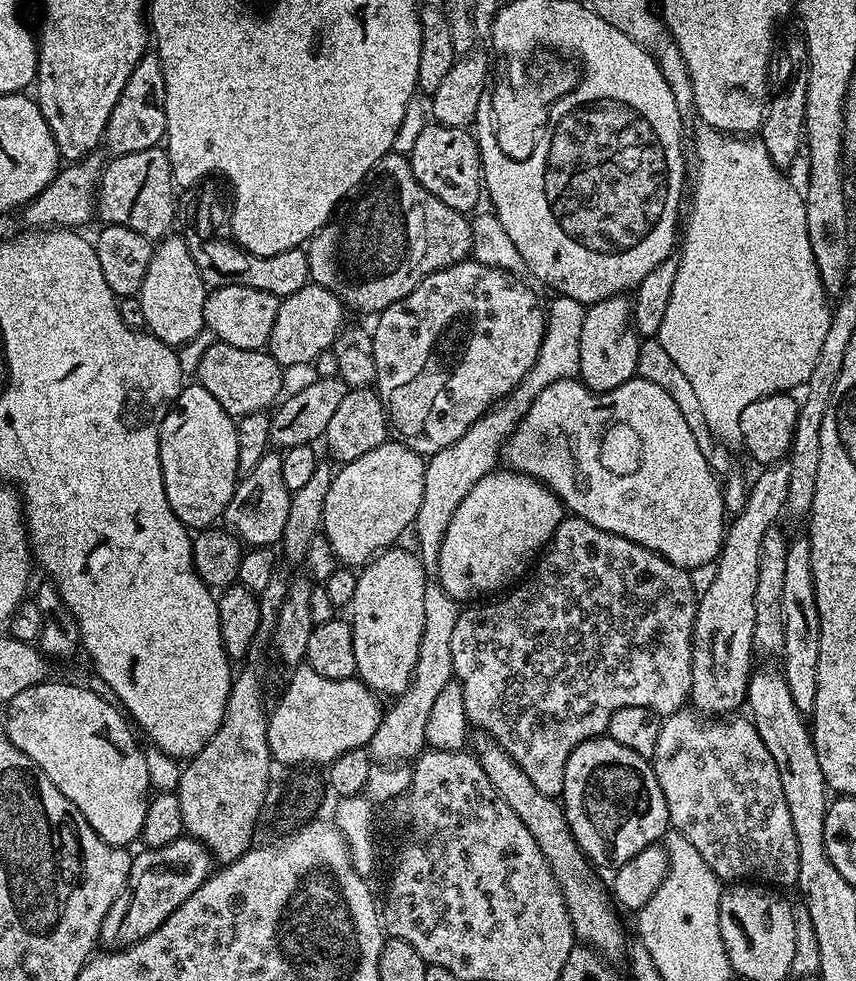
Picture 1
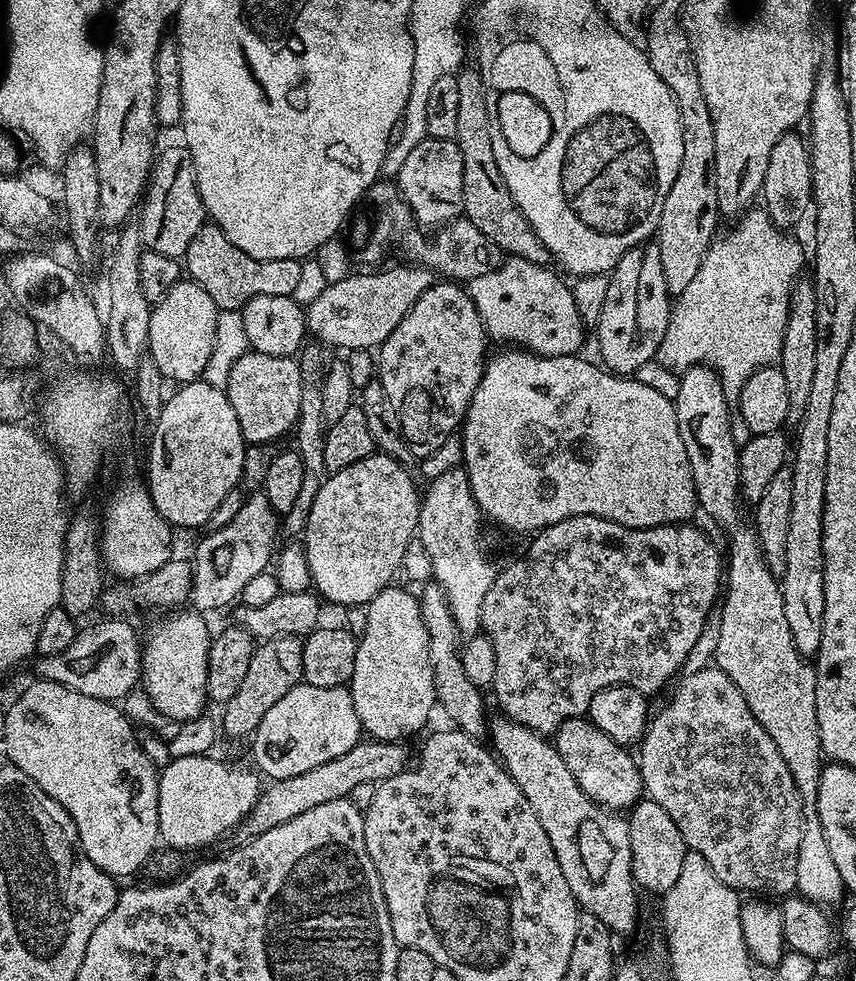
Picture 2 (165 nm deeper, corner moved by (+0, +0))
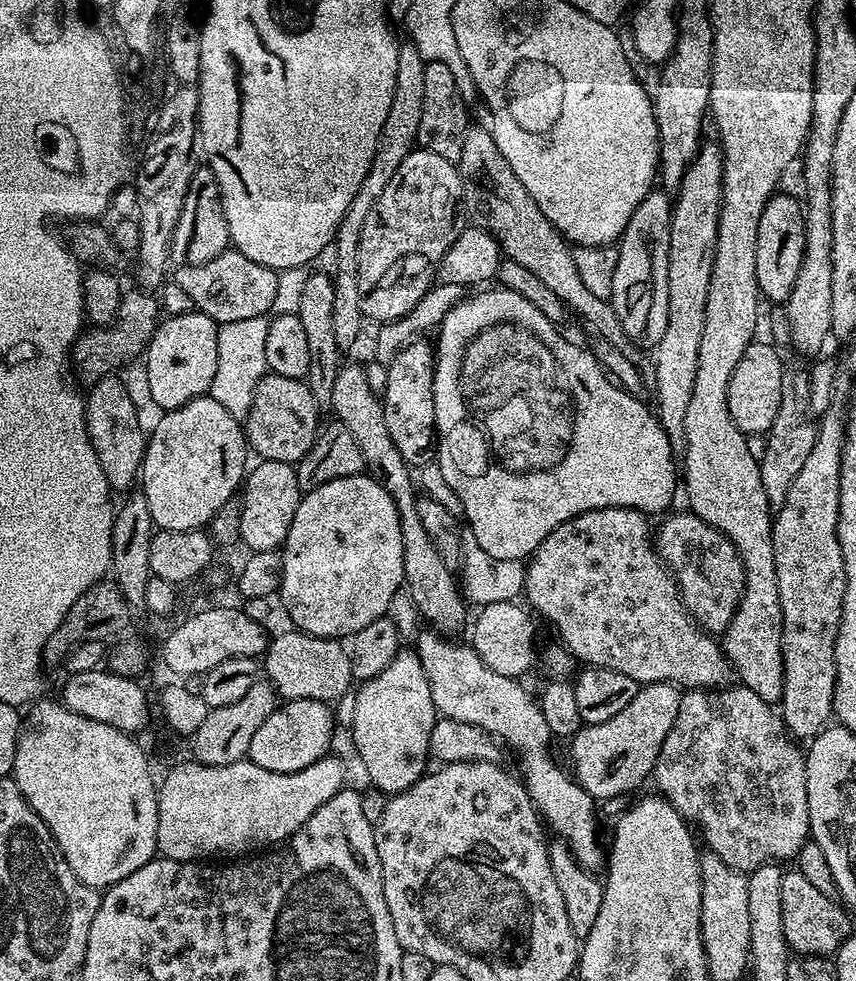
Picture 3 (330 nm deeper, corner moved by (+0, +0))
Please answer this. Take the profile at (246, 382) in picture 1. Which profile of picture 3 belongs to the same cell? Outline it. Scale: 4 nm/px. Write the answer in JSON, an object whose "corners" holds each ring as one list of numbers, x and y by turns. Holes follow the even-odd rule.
{"corners":[[268,372,254,390,254,402,250,414,242,421,242,427,249,449,257,452,260,460,273,460,297,465,300,459,312,449,316,441,318,409,314,394,310,394,304,380,282,378,282,374]]}

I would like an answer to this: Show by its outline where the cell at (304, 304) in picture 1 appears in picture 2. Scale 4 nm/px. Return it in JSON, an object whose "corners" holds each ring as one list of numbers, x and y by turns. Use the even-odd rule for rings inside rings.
{"corners":[[400,264,397,268,386,269,385,272,360,270,364,272,358,273,357,276,356,273,349,274,346,278,342,278,342,282,328,284,326,290,322,290,322,294,318,294,318,298,314,298,314,302,306,305,307,335,313,341,324,346,329,344,332,348,344,348,343,350,379,349,380,345,386,342,386,338,390,338,390,334,394,334,398,322,402,322,402,318,406,318,410,306,414,306,414,302,418,302,418,298,422,298,422,294,426,294,426,290,430,290,433,286,433,269,412,264]]}

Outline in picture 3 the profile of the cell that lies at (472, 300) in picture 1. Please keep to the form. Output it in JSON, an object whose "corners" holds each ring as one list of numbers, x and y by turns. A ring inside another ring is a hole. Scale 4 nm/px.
{"corners":[[423,338,406,345,387,365,389,377,382,397,386,430,390,430,390,438,394,438,398,454,402,454,410,466,423,466,434,460,434,437,438,432,432,381,435,362,433,345]]}

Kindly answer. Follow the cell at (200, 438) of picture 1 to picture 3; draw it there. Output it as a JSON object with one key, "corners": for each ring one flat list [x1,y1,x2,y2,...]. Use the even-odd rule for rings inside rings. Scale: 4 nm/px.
{"corners":[[211,394,194,398,180,408,165,411,161,416,164,417,147,437,142,469,142,491,149,503,152,523,157,529,166,532,204,528,214,518,214,514,218,514,222,502,237,495,245,479,246,437,241,421,232,417,218,402,214,402]]}

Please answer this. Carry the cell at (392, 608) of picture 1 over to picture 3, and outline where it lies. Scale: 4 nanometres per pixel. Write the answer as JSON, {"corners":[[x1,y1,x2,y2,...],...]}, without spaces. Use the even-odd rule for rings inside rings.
{"corners":[[401,650,378,675,363,681,355,692,352,744,372,779,369,781,389,794,414,786,429,767,430,732,438,719,430,682,418,654,414,650]]}

